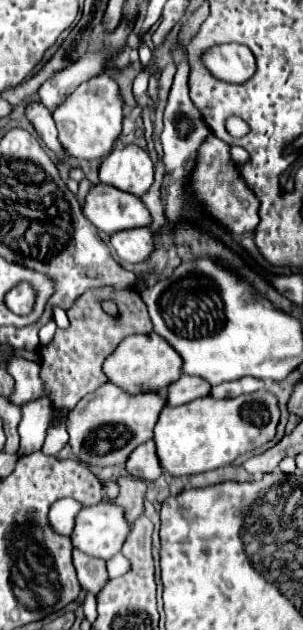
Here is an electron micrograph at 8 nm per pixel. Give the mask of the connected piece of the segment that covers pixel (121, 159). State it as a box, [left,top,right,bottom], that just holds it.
[100,144,154,196]

